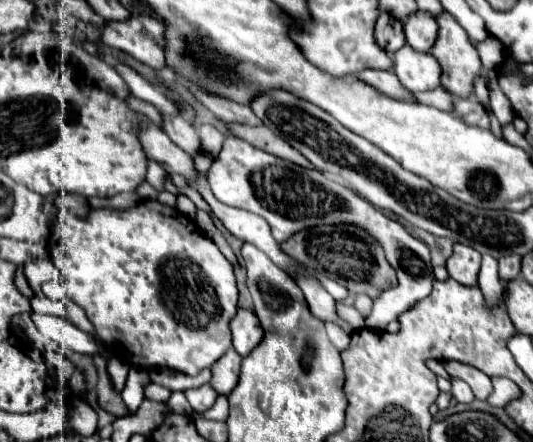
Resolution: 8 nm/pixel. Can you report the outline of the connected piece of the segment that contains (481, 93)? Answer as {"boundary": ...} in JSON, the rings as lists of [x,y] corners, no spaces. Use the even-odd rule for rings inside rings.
{"boundary":[[[477,77],[477,81],[475,81],[475,97],[477,97],[477,101],[481,101],[481,105],[485,107],[485,111],[491,111],[489,95],[487,95],[487,89],[485,89],[485,83],[483,83],[481,77]]]}

